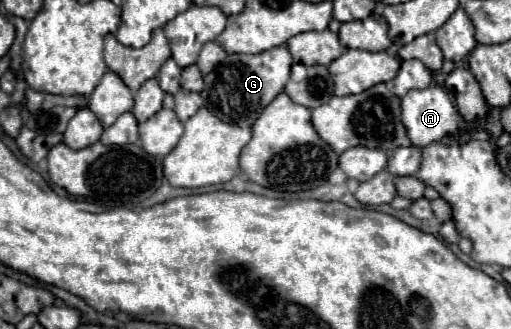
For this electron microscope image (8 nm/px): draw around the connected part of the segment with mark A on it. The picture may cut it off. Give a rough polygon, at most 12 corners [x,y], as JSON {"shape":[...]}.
{"shape":[[442,87],[402,97],[402,123],[416,147],[458,131]]}

